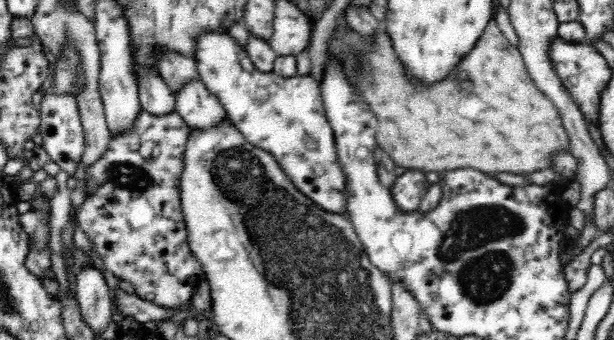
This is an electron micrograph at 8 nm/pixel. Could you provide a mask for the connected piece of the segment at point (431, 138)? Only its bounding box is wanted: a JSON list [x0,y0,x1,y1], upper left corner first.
[337,20,571,176]

